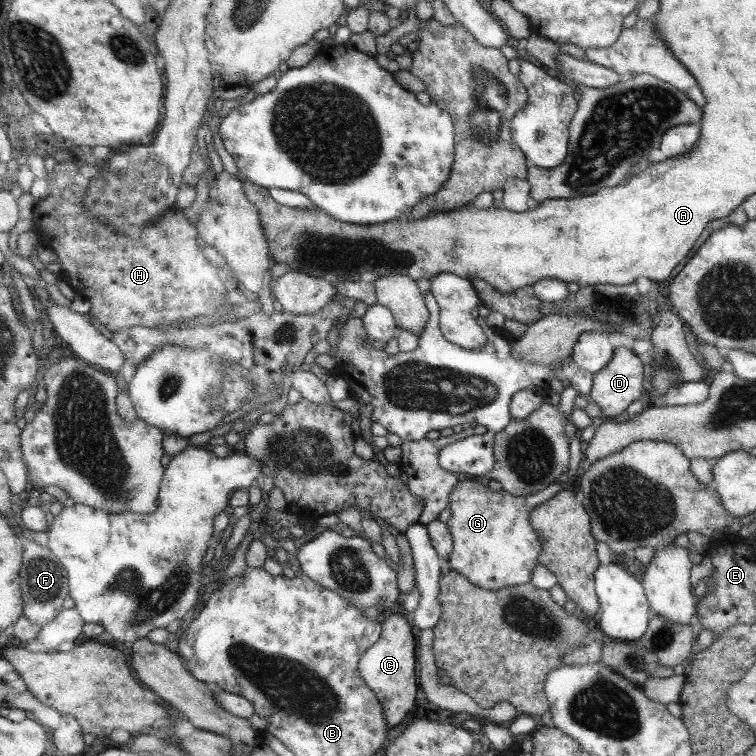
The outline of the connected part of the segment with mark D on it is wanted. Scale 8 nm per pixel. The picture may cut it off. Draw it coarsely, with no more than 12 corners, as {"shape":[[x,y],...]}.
{"shape":[[617,346],[592,375],[589,401],[602,416],[641,396],[643,364]]}

